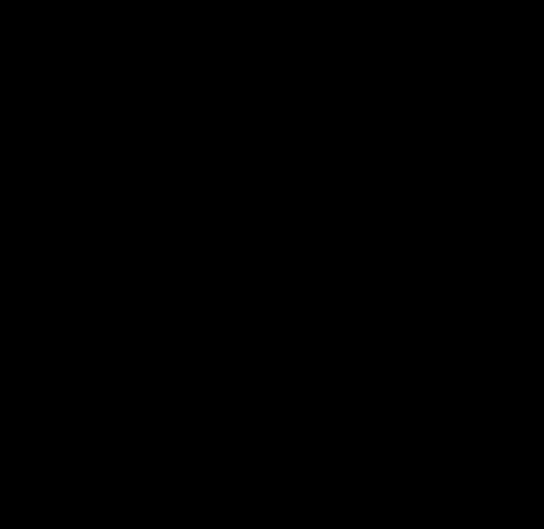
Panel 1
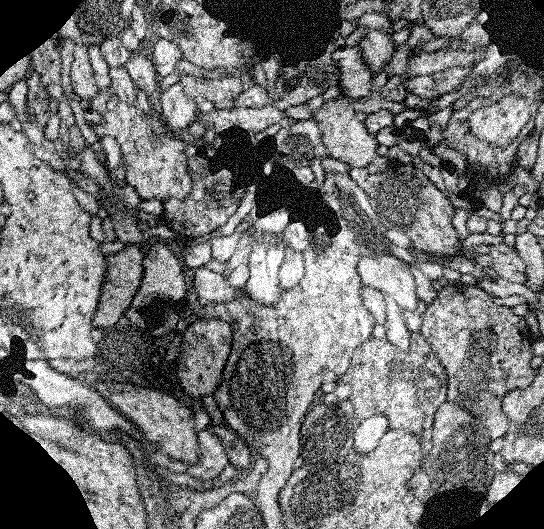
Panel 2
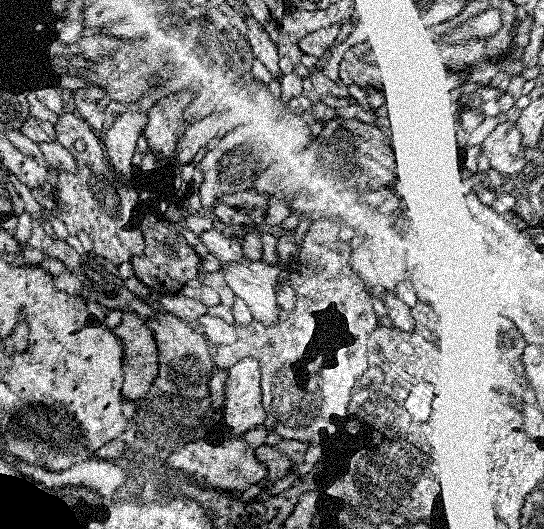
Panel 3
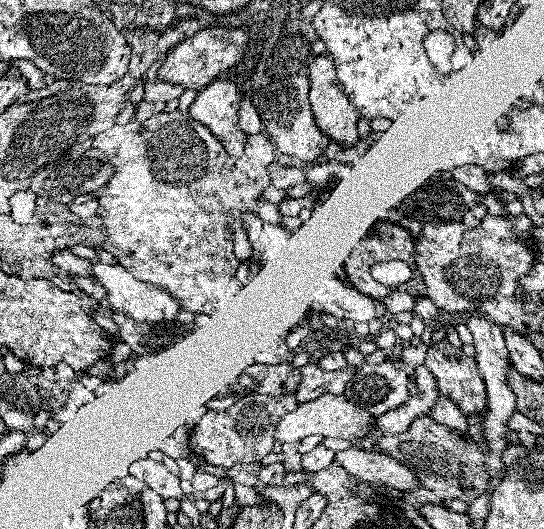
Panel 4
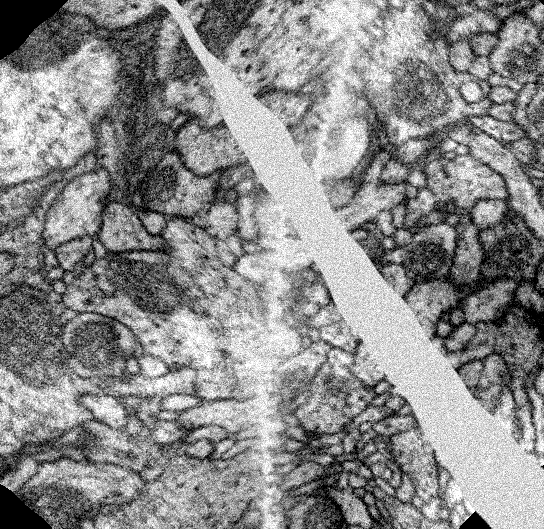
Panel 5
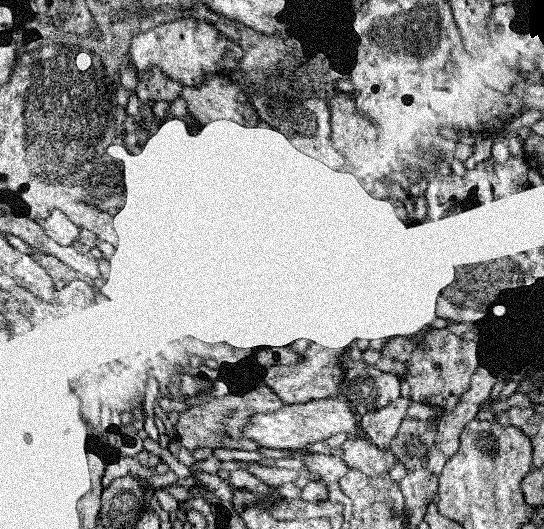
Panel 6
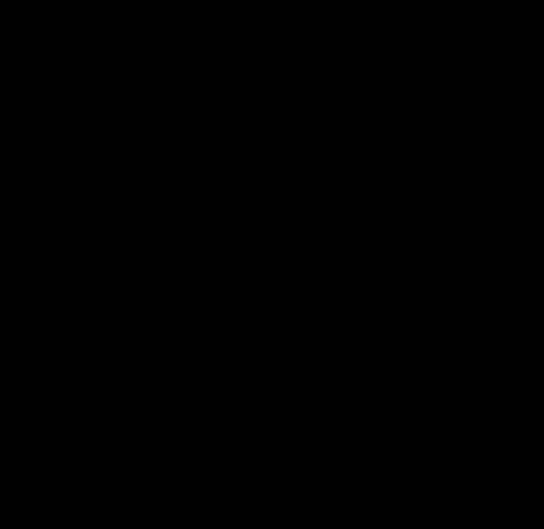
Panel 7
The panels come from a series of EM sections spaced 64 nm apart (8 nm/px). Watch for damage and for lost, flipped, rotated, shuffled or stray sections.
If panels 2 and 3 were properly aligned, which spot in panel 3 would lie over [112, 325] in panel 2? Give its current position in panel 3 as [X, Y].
[144, 395]

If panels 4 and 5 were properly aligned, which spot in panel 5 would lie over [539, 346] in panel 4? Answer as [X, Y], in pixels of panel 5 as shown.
[501, 112]

